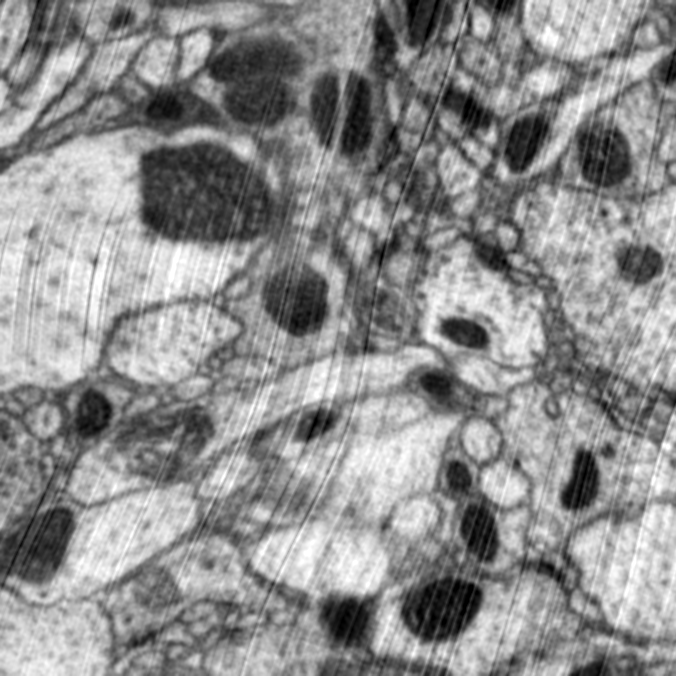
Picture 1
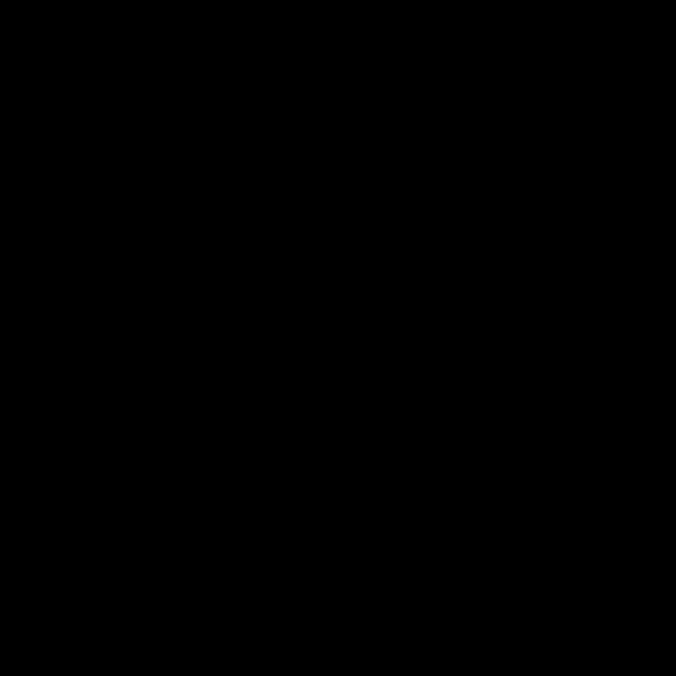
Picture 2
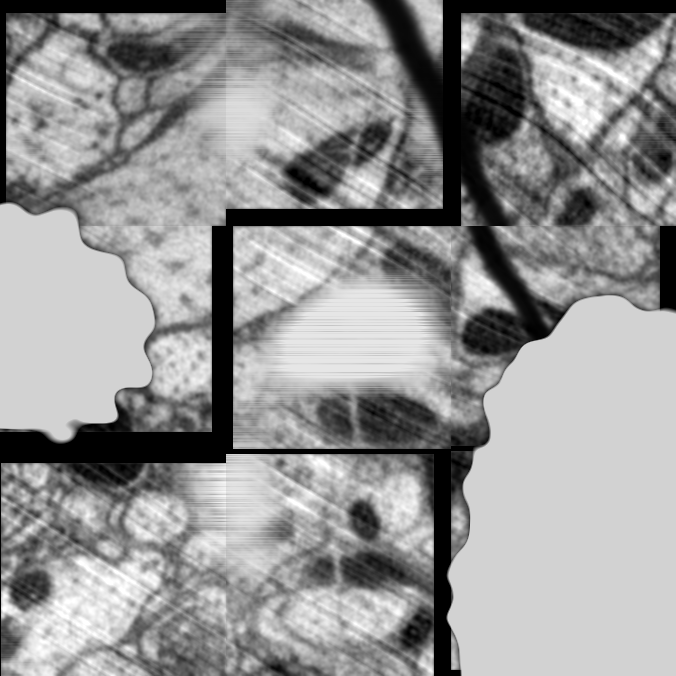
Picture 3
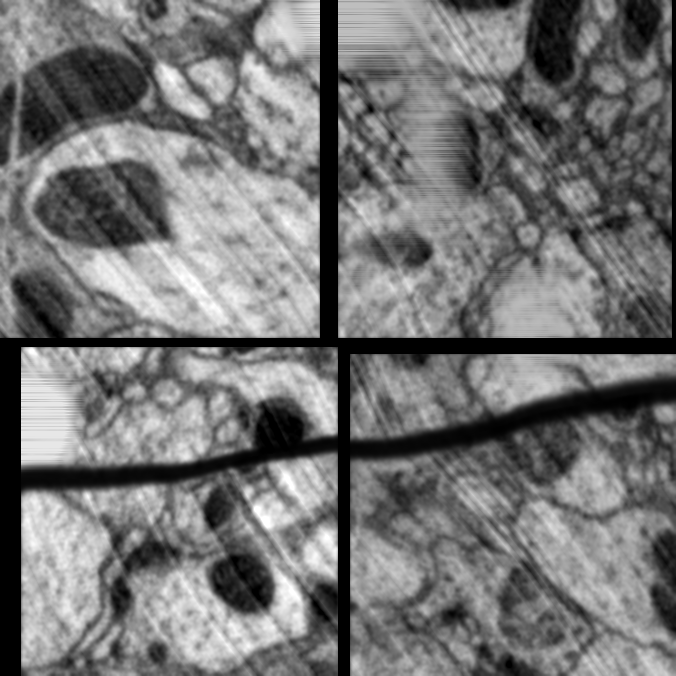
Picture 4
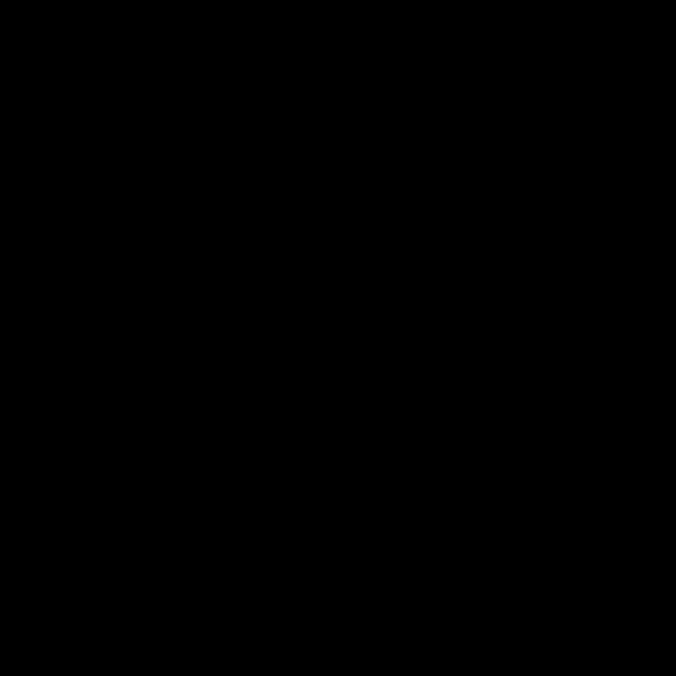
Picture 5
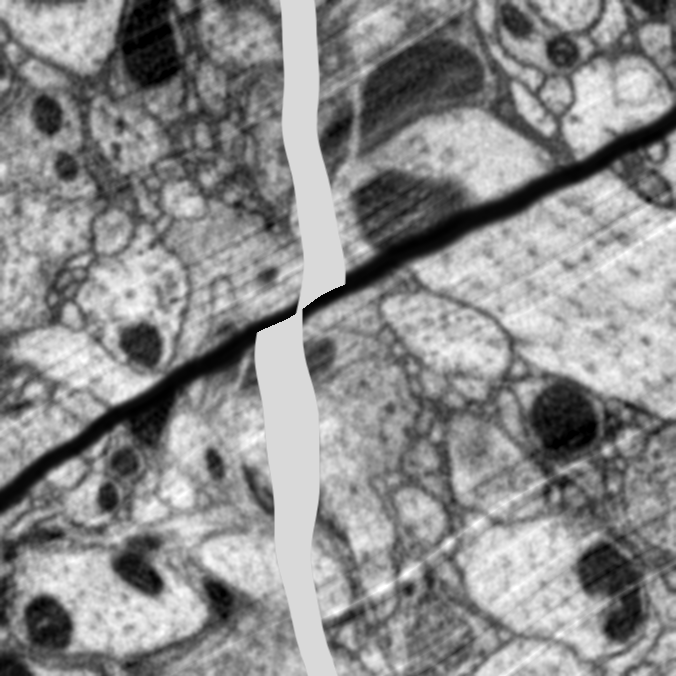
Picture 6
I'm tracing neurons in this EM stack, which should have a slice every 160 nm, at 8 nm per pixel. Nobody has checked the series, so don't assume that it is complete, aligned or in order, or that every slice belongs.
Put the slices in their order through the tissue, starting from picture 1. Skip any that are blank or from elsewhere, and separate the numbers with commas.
1, 4, 6, 3

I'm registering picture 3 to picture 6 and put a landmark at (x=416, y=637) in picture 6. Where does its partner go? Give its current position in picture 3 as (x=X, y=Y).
(x=215, y=637)

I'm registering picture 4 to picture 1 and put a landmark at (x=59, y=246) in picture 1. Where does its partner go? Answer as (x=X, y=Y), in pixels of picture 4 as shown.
(x=283, y=284)

